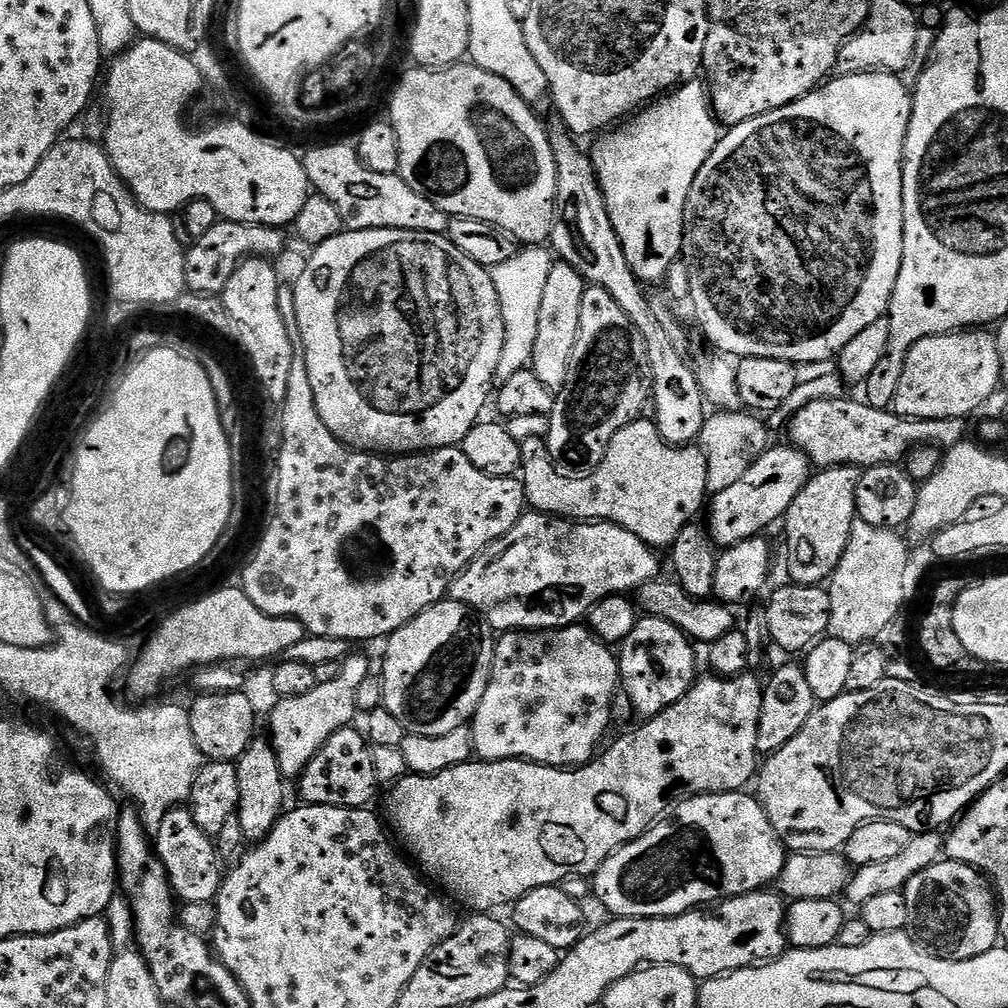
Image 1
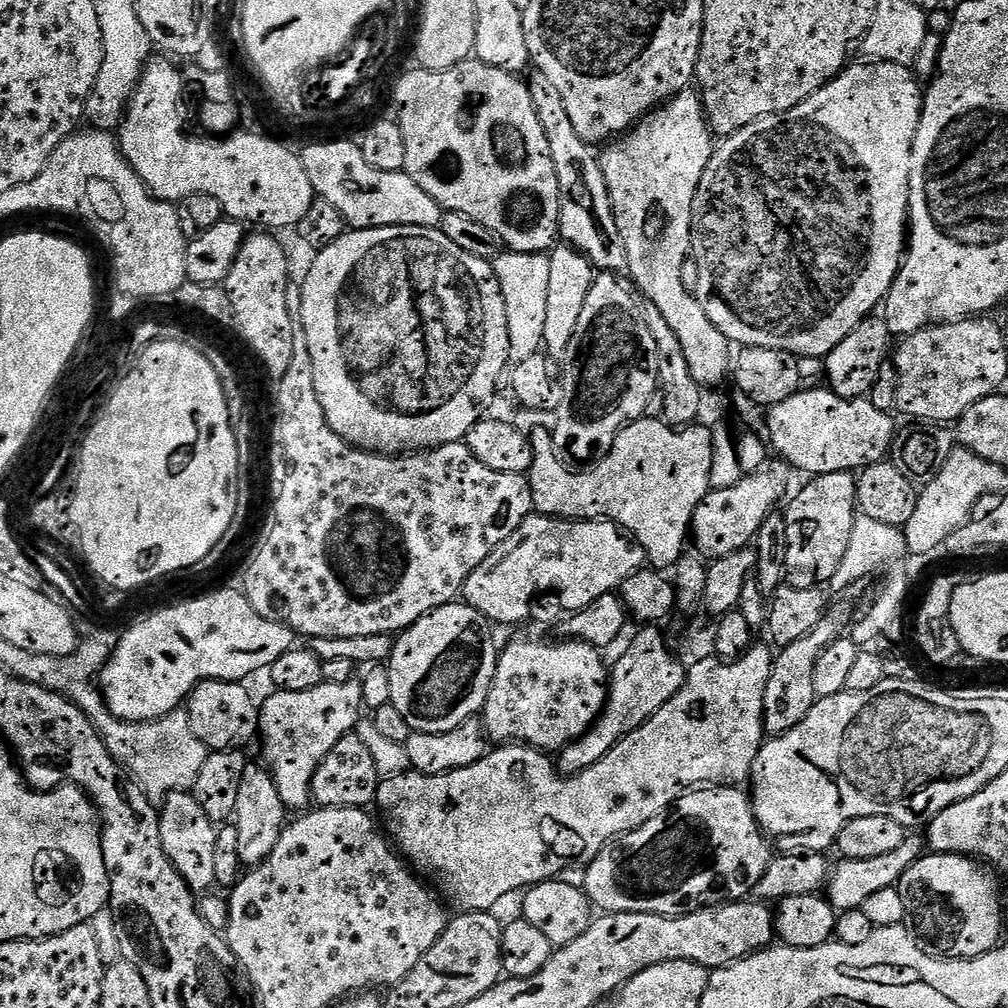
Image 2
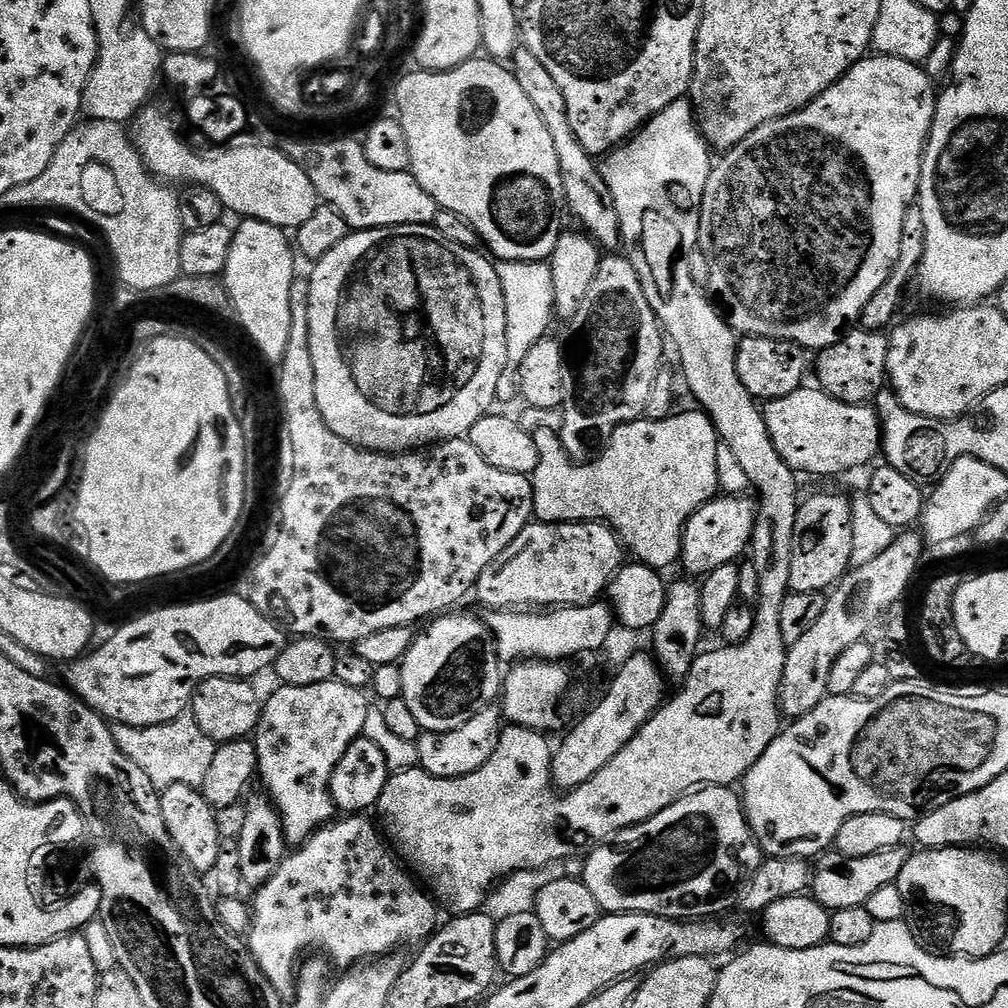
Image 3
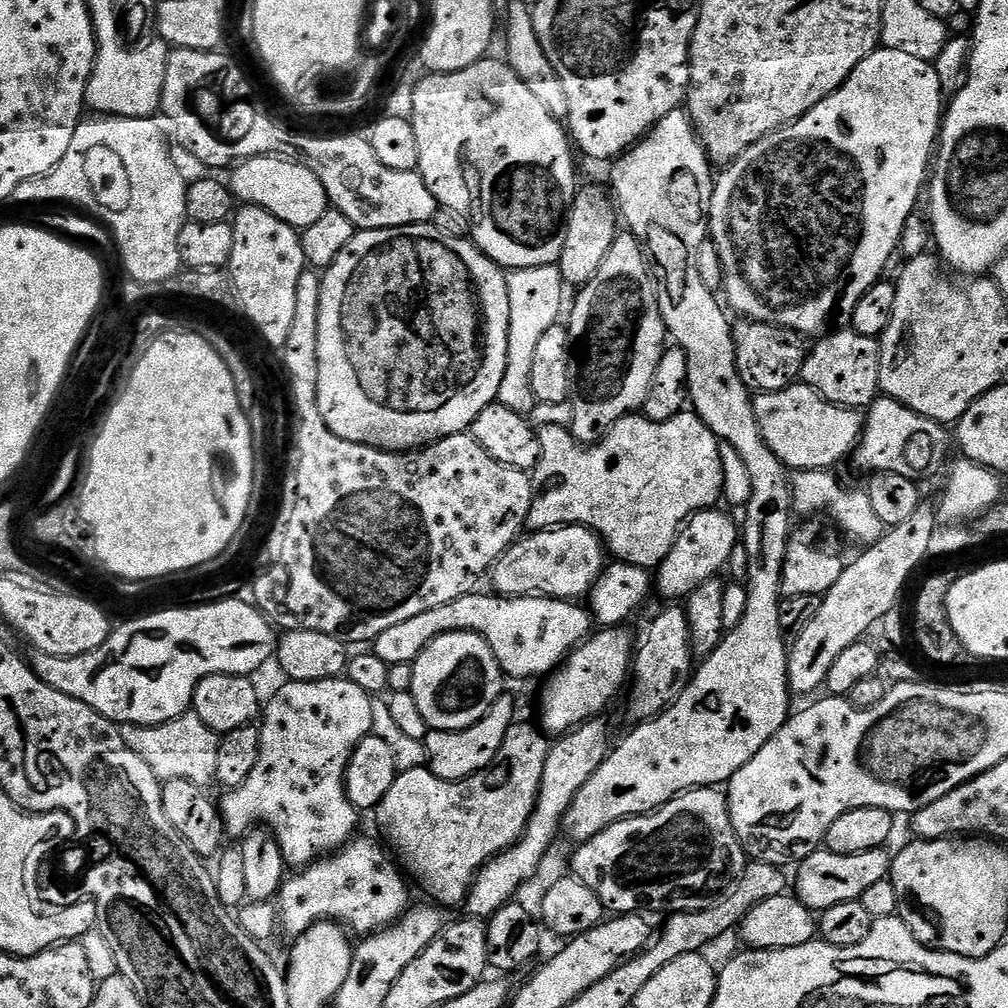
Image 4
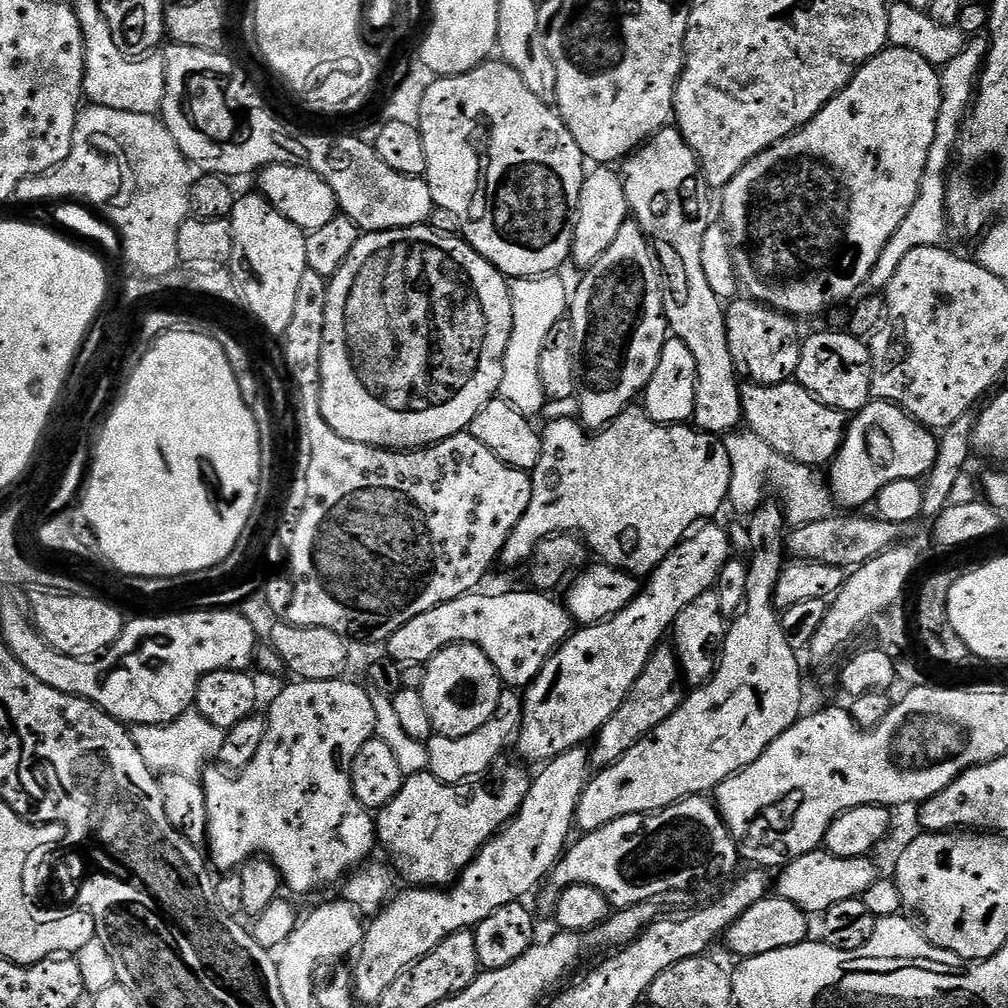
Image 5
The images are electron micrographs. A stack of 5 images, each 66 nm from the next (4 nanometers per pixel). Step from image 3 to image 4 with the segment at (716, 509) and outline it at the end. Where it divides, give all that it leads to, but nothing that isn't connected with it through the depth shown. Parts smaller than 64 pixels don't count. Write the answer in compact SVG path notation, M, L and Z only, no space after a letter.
M705 510L696 513L677 536L670 554L659 566L654 576L654 588L668 602L680 602L691 596L702 582L717 579L728 567L731 551L738 543L738 524L724 512Z

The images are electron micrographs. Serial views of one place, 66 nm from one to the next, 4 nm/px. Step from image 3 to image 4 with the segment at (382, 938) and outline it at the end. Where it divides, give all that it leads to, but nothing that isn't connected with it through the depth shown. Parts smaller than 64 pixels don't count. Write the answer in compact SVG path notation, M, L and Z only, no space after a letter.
M360 839L349 840L343 848L292 874L296 876L289 875L285 879L278 897L278 924L283 931L285 928L289 932L289 937L295 938L301 932L310 930L310 926L315 924L331 922L343 926L349 933L357 932L357 937L365 938L374 932L389 928L408 911L410 907L409 881L406 879L405 873L398 867L397 861L379 843L376 845L372 840Z

